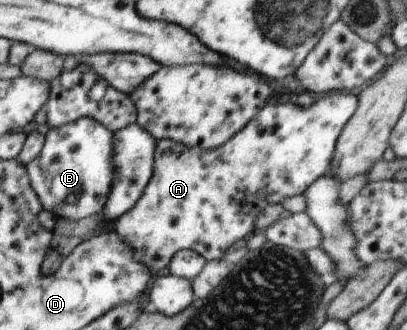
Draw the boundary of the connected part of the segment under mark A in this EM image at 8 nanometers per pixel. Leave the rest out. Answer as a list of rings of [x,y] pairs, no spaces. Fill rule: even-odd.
[[[332,91],[316,97],[316,102],[308,108],[302,108],[299,104],[275,104],[267,103],[265,107],[249,122],[234,138],[231,138],[225,145],[211,151],[203,151],[202,149],[190,148],[181,143],[173,142],[173,140],[161,140],[157,144],[155,154],[153,177],[150,179],[149,185],[145,188],[143,195],[129,213],[122,215],[115,220],[116,231],[118,236],[134,250],[136,257],[140,259],[147,267],[152,270],[152,274],[162,274],[167,271],[168,265],[171,263],[173,256],[184,249],[190,249],[201,254],[205,261],[219,261],[224,256],[224,253],[235,242],[247,239],[257,230],[257,220],[260,216],[260,208],[264,204],[282,203],[286,198],[291,198],[296,195],[304,194],[308,187],[315,180],[321,179],[330,168],[336,140],[341,135],[343,128],[347,122],[353,117],[358,106],[358,96],[355,94],[341,94],[341,92]]]

